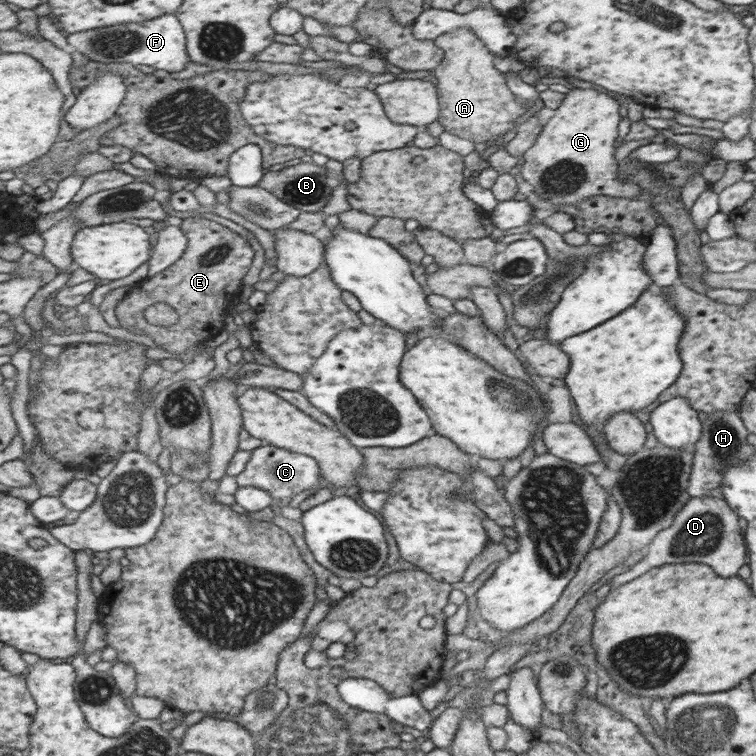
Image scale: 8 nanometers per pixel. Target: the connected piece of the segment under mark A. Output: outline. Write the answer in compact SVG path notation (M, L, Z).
M457 28L453 32L443 32L433 39L435 45L444 53L438 68L433 70L435 86L438 86L439 98L442 99L442 116L439 117L439 124L445 132L455 134L459 138L467 138L473 142L494 141L495 136L501 136L505 132L517 127L517 118L526 110L525 103L518 100L518 97L505 86L503 76L499 70L493 68L491 54L485 50L485 44L469 28Z

